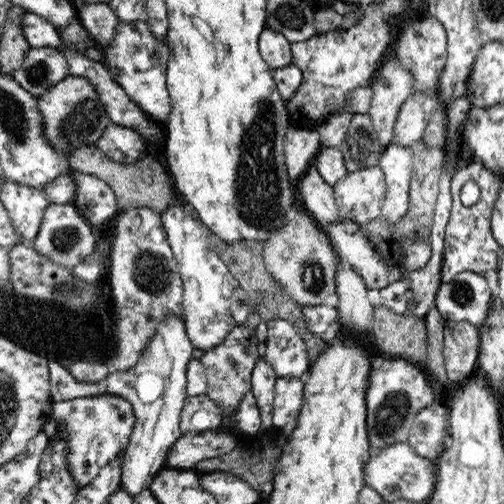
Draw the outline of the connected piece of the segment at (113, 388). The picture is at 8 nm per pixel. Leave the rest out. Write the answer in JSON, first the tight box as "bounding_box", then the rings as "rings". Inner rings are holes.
{"bounding_box":[48,316,195,498],"rings":[[[168,316],[168,318],[163,319],[162,323],[158,324],[152,338],[148,341],[148,344],[145,344],[144,350],[140,353],[138,362],[133,368],[124,372],[111,370],[107,378],[100,380],[96,384],[78,381],[59,362],[48,359],[50,395],[53,402],[74,400],[74,398],[85,400],[87,397],[110,393],[124,397],[133,406],[135,423],[127,448],[124,451],[124,458],[122,458],[122,478],[120,478],[119,485],[122,489],[126,489],[132,495],[132,498],[148,487],[160,470],[166,468],[165,460],[170,447],[183,435],[182,431],[180,431],[180,416],[188,395],[186,390],[188,362],[192,358],[194,348],[195,346],[190,341],[188,333],[186,333],[184,319],[179,318],[179,316]]]}

